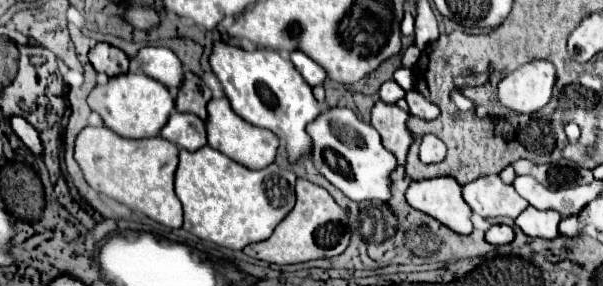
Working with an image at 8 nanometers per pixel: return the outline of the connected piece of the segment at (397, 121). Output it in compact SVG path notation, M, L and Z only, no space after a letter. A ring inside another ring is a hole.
M377 102L371 112L371 126L381 134L383 146L397 156L397 170L393 170L391 180L397 182L405 178L405 158L407 150L413 144L413 134L407 128L409 112L401 110L395 104Z

